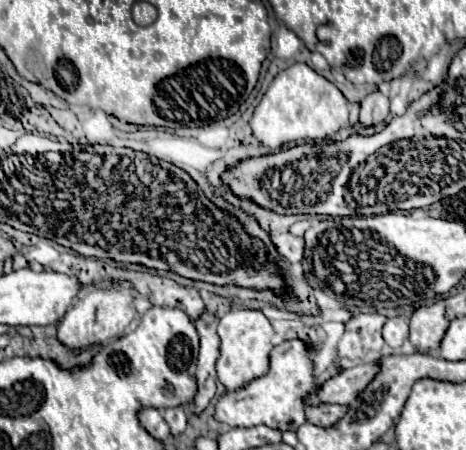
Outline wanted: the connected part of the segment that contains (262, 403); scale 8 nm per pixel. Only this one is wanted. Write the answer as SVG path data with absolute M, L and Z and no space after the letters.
M290 339L276 345L270 353L270 371L264 377L248 383L244 389L224 393L216 403L216 419L230 427L266 425L278 431L296 431L306 422L305 405L314 387L314 361L310 359L312 347L306 341Z

